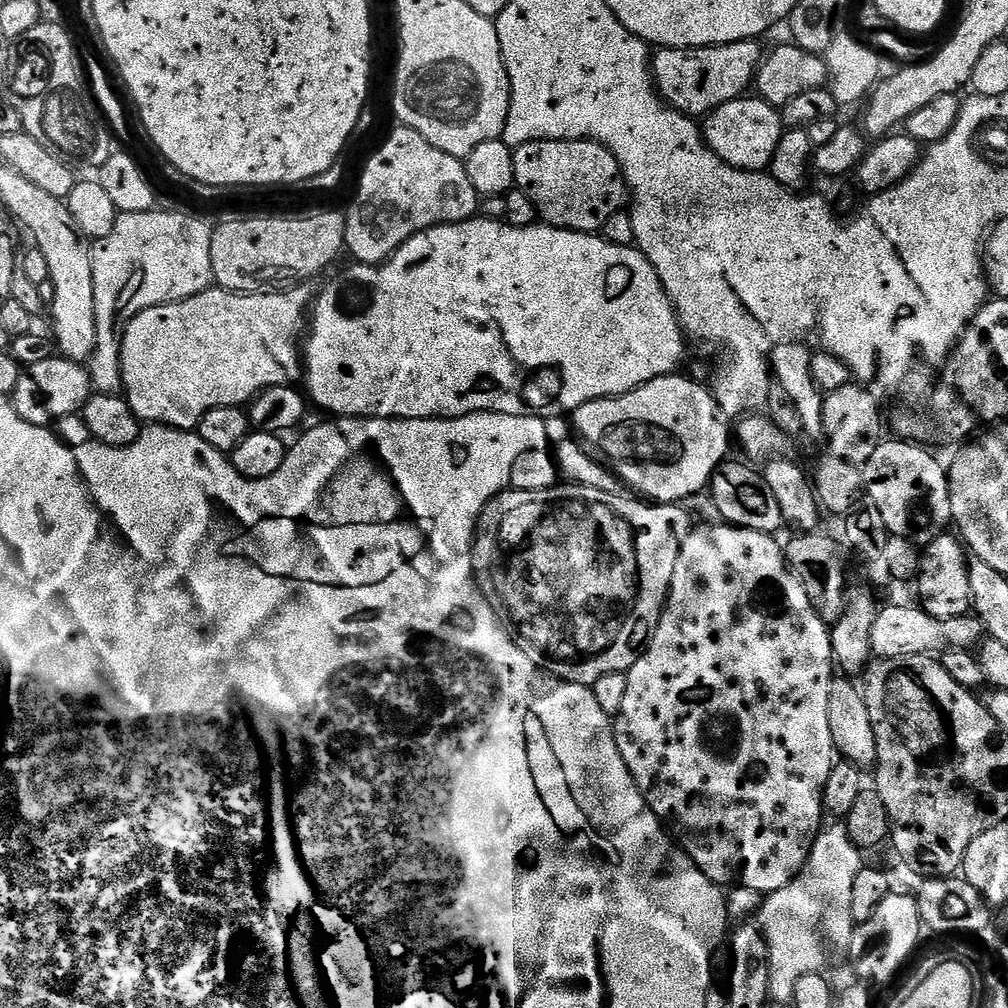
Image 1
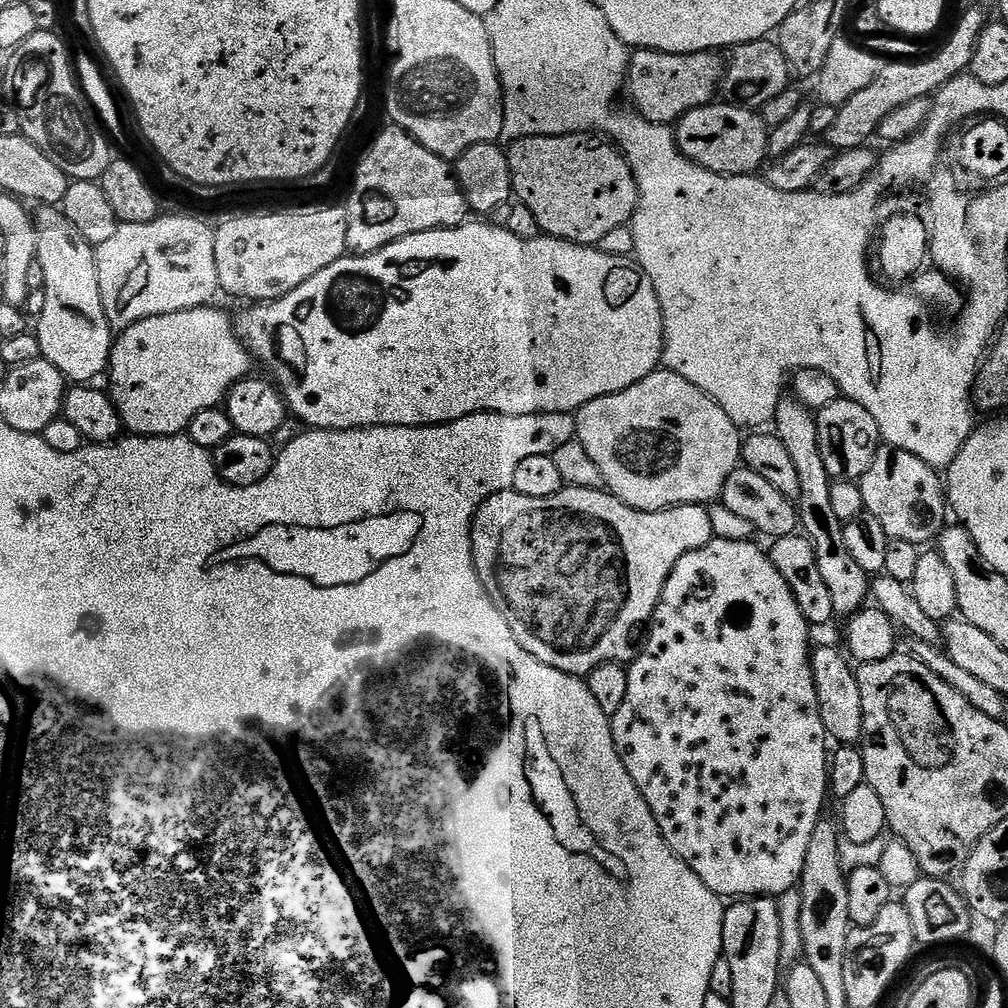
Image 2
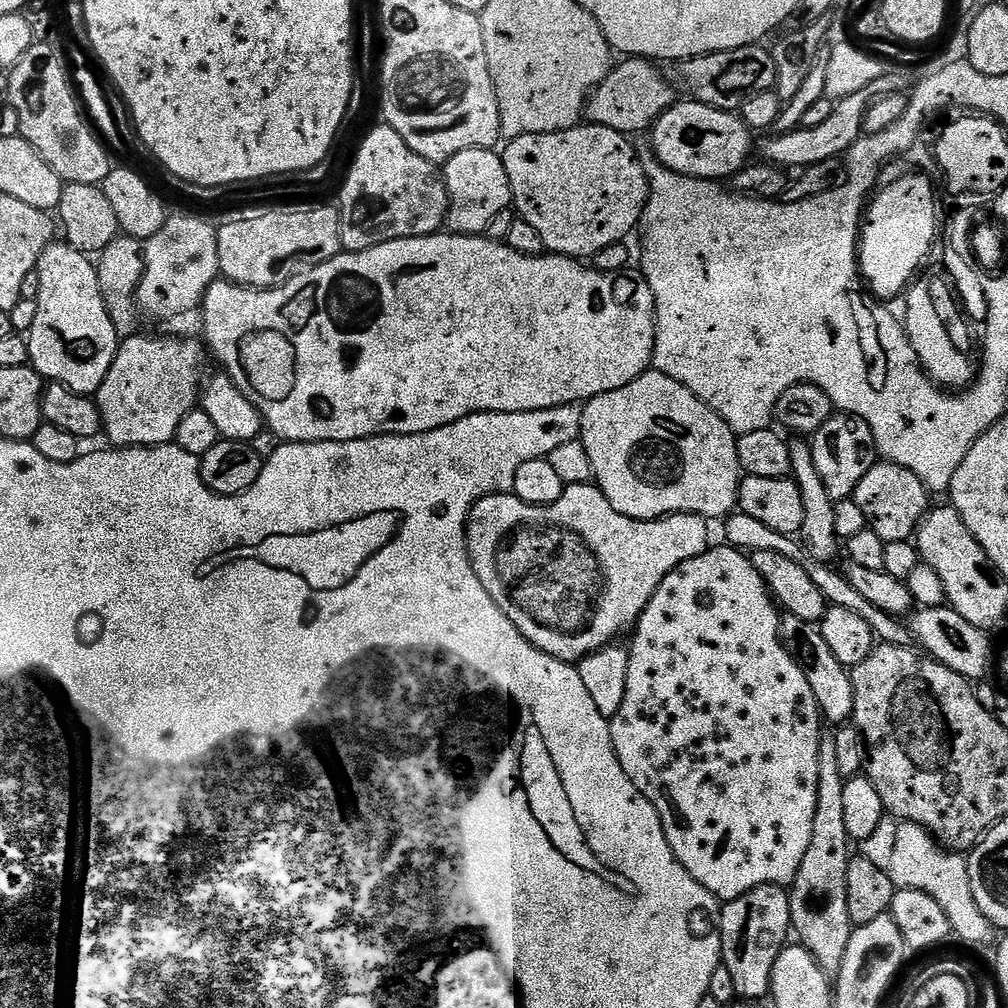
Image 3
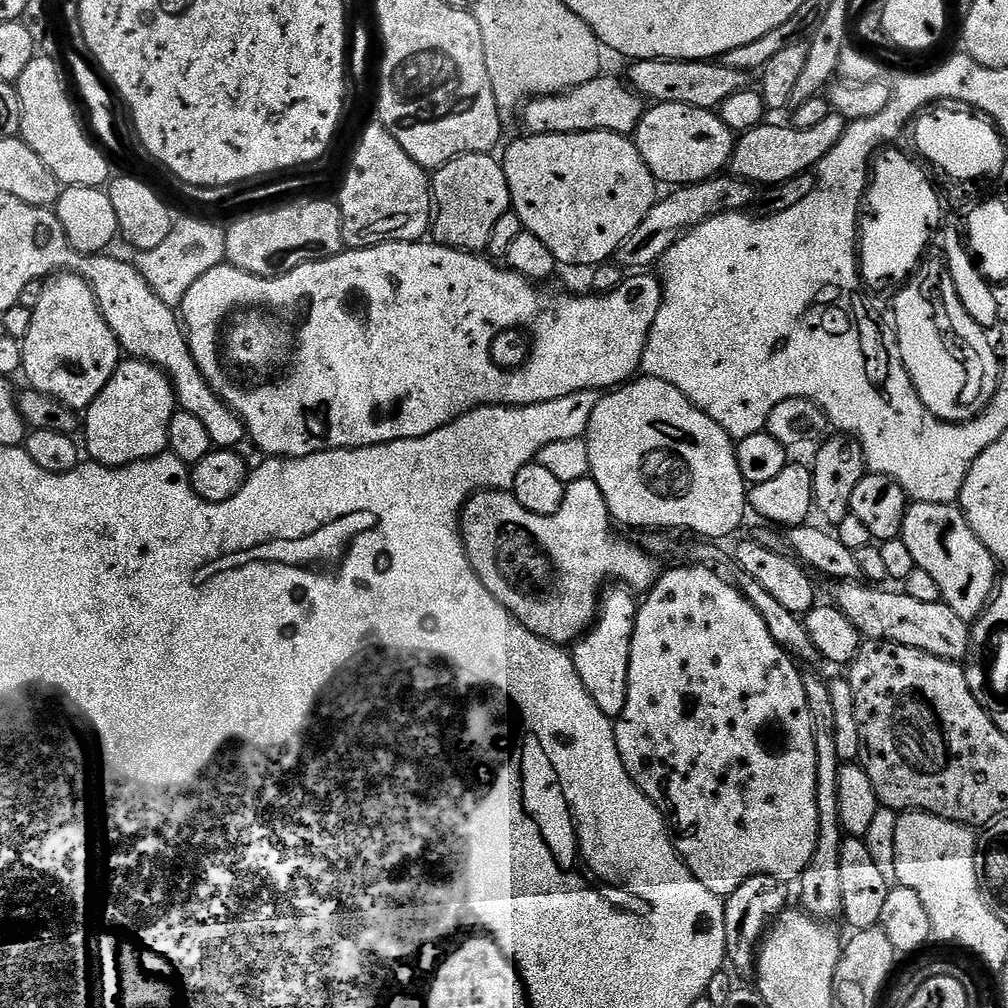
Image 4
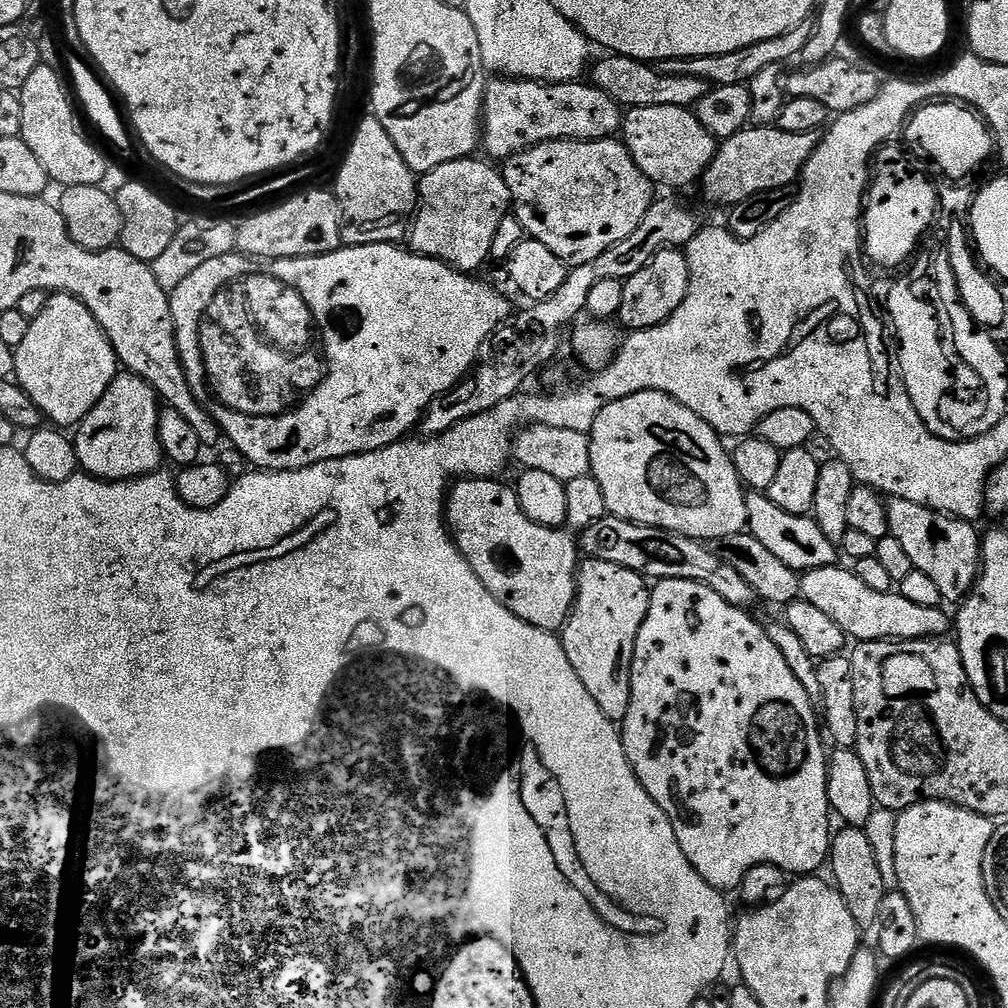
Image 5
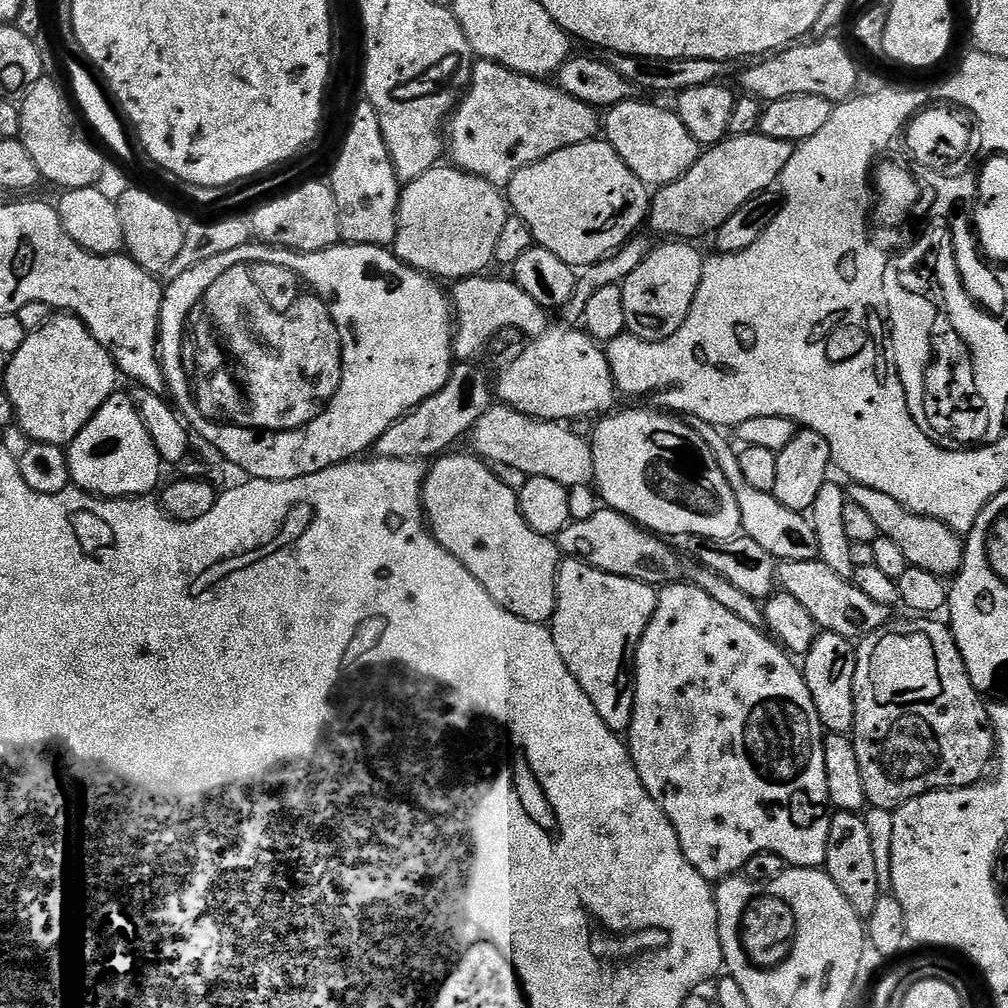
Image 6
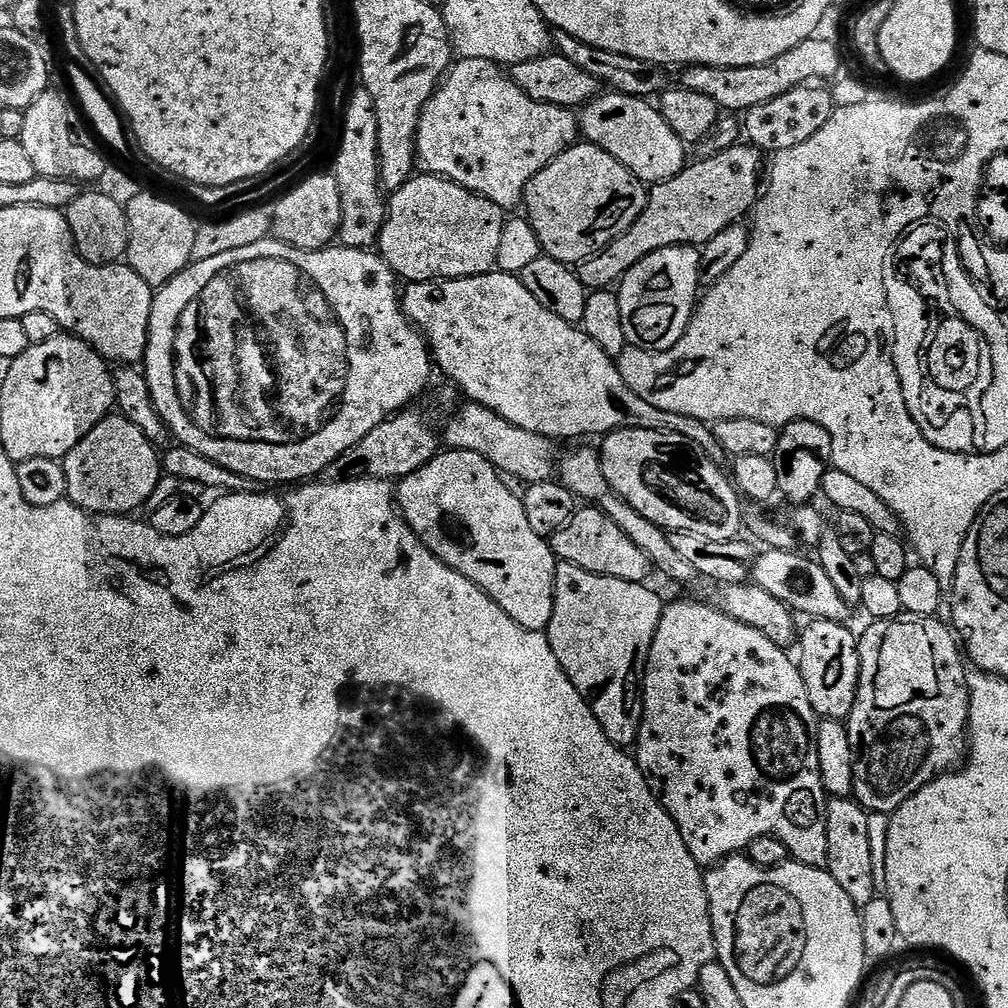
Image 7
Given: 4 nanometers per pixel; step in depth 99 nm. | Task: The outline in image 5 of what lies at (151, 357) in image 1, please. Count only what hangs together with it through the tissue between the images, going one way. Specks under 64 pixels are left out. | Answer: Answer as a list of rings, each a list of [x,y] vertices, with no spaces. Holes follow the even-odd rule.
[[[121,371],[110,382],[110,386],[106,390],[106,394],[102,394],[102,398],[94,406],[94,410],[90,410],[90,414],[86,414],[86,418],[81,420],[74,432],[74,443],[76,446],[76,463],[87,475],[92,476],[95,480],[137,480],[139,476],[145,476],[151,472],[161,471],[162,465],[165,463],[164,451],[158,442],[158,418],[162,404],[158,399],[156,392],[142,378],[138,378],[132,372]]]

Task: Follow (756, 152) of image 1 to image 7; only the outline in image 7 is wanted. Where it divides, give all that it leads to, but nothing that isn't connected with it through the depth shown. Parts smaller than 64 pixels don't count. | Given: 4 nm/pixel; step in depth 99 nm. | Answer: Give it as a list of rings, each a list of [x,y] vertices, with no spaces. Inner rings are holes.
[[[612,92],[601,94],[585,104],[578,116],[583,139],[606,150],[610,158],[618,158],[618,162],[622,162],[622,166],[626,166],[626,170],[634,173],[645,186],[674,178],[686,167],[686,146],[682,138],[670,130],[670,122],[662,118],[659,107],[652,105],[651,108],[648,104],[651,103],[647,99]]]

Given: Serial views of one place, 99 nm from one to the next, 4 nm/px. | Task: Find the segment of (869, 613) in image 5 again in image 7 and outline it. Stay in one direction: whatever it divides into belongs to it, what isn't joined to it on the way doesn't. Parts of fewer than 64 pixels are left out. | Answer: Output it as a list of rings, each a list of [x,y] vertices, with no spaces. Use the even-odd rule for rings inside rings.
[[[768,548],[761,556],[759,553],[752,561],[751,583],[766,590],[774,598],[778,598],[778,602],[782,602],[801,617],[804,615],[808,616],[804,618],[812,620],[847,621],[850,606],[831,585],[826,570],[822,570],[822,566],[815,559],[807,560],[798,553],[799,551],[796,550],[778,550],[777,548]]]

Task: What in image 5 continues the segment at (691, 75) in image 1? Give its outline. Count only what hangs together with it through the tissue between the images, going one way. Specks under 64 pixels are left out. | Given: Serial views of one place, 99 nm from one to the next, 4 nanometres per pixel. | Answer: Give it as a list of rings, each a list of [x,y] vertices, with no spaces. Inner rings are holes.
[[[492,78],[484,90],[482,148],[496,162],[547,140],[607,140],[621,128],[621,105],[591,82],[545,84],[539,80]]]

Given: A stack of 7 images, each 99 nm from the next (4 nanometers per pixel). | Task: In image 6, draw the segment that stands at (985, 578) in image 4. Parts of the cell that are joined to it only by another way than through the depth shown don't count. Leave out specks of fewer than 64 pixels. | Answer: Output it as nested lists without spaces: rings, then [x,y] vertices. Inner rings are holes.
[[[852,484],[850,500],[851,503],[862,506],[866,514],[870,514],[870,519],[874,521],[874,526],[878,526],[881,536],[890,538],[890,542],[902,549],[902,554],[906,554],[911,567],[930,570],[930,574],[941,578],[952,578],[959,572],[964,561],[964,540],[961,533],[929,516],[914,514],[902,506],[902,502],[894,502],[894,498],[889,498],[878,490],[870,490],[870,486]]]

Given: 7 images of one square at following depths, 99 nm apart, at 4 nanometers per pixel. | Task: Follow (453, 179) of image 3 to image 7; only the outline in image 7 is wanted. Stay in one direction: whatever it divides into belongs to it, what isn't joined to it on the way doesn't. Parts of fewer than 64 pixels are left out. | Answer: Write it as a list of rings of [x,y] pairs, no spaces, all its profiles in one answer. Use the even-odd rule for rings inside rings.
[[[416,174],[397,192],[391,193],[387,201],[378,252],[404,282],[457,280],[467,276],[481,276],[496,268],[498,242],[502,238],[505,219],[505,209],[482,198],[478,193],[466,190],[452,180],[443,180],[441,176]]]

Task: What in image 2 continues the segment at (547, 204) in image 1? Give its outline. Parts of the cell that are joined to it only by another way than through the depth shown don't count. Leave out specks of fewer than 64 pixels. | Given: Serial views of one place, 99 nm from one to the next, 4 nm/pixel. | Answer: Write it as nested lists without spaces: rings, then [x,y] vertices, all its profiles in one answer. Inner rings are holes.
[[[575,132],[565,136],[527,136],[521,140],[513,140],[507,145],[508,165],[512,175],[512,191],[515,199],[526,206],[534,214],[534,219],[538,221],[541,233],[545,236],[553,236],[559,240],[569,240],[575,244],[586,244],[589,246],[599,246],[602,237],[610,234],[610,230],[618,230],[625,227],[631,221],[636,209],[636,179],[632,173],[632,168],[628,164],[628,159],[624,153],[616,147],[611,139],[594,132]]]

